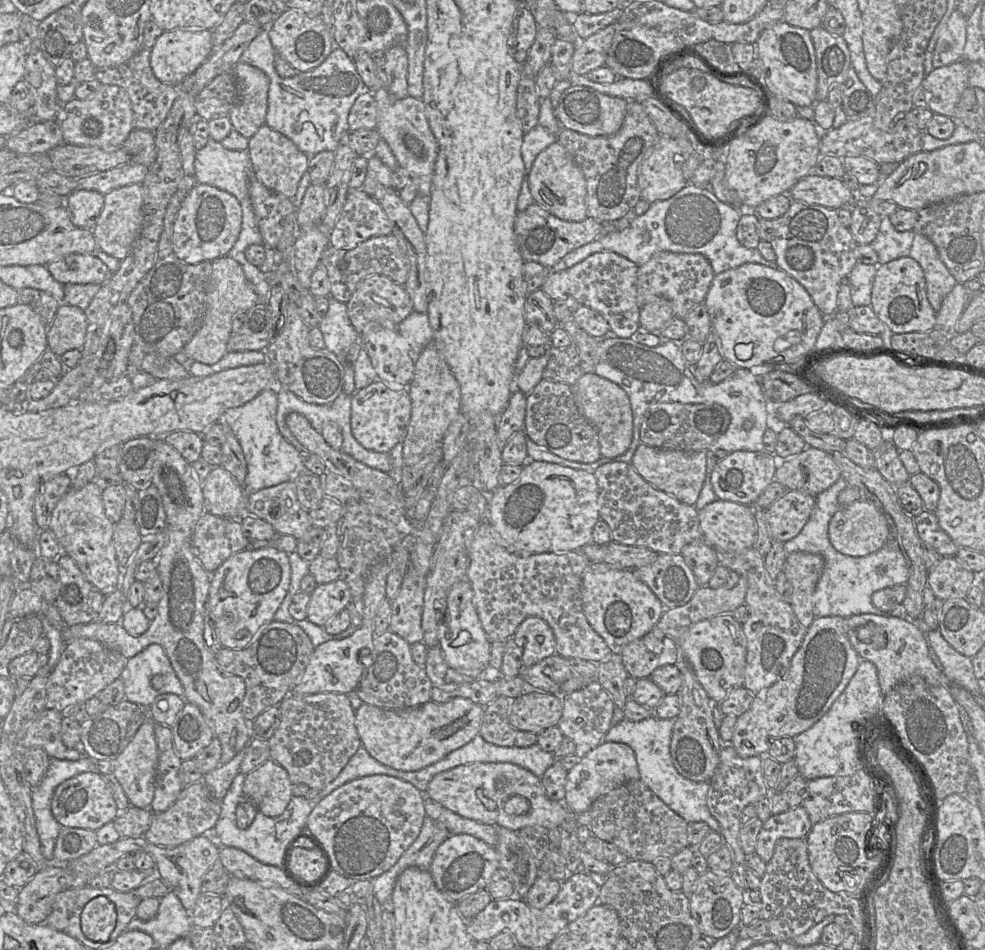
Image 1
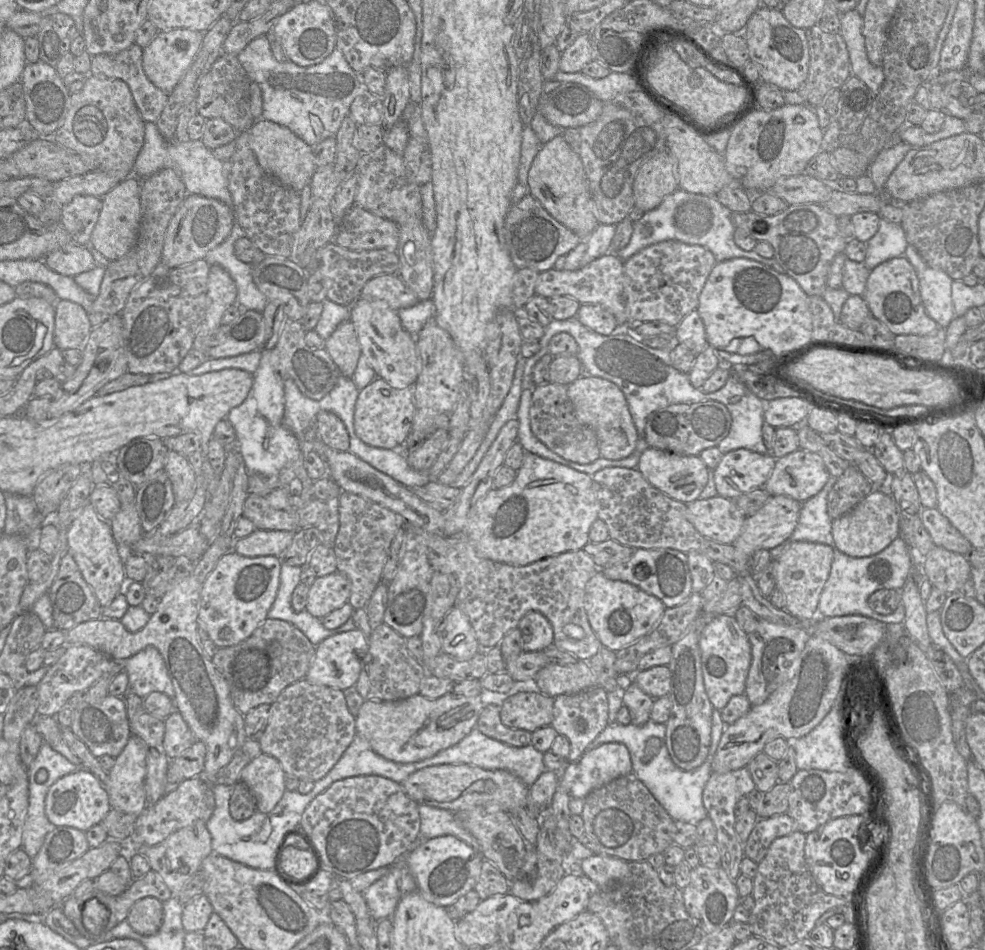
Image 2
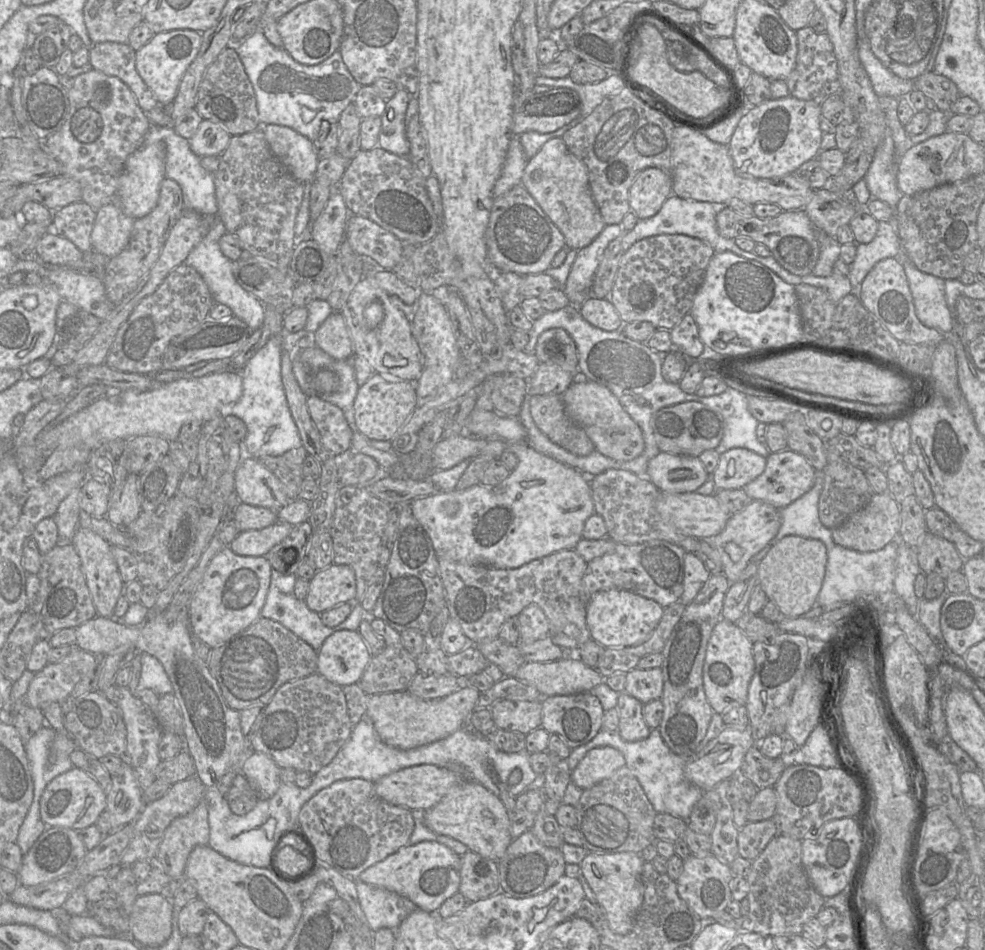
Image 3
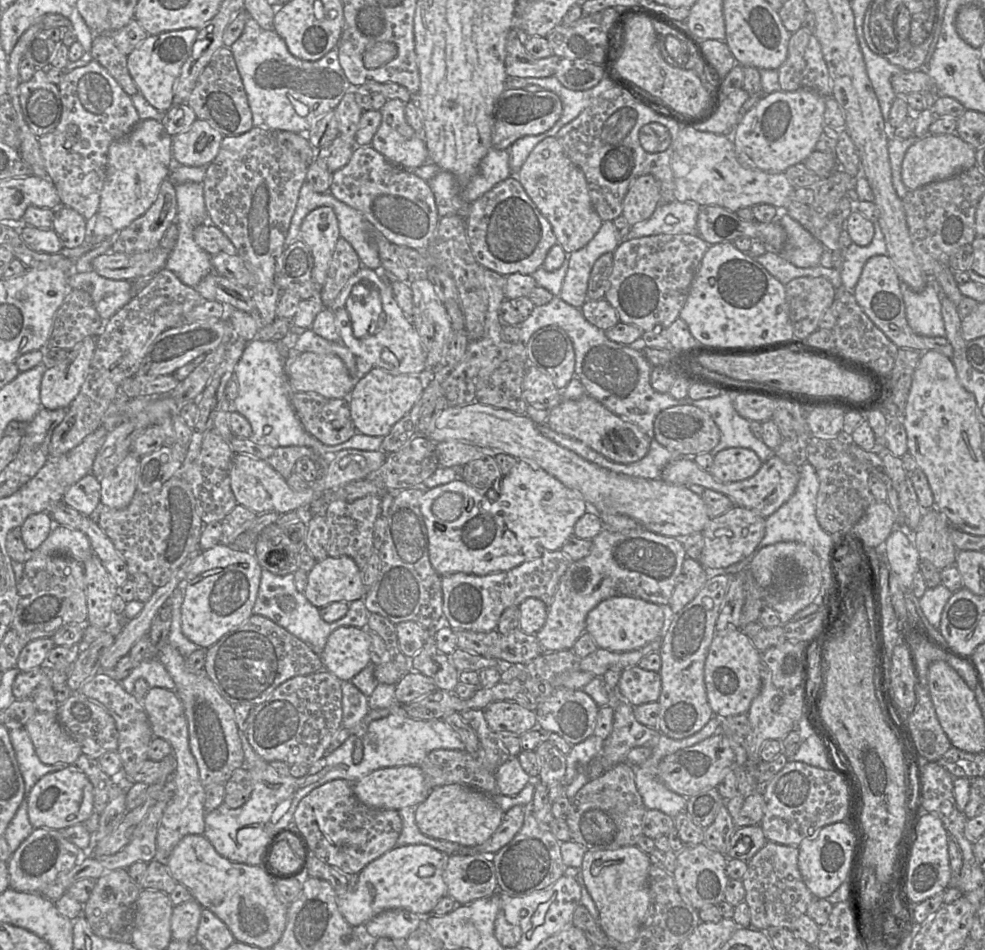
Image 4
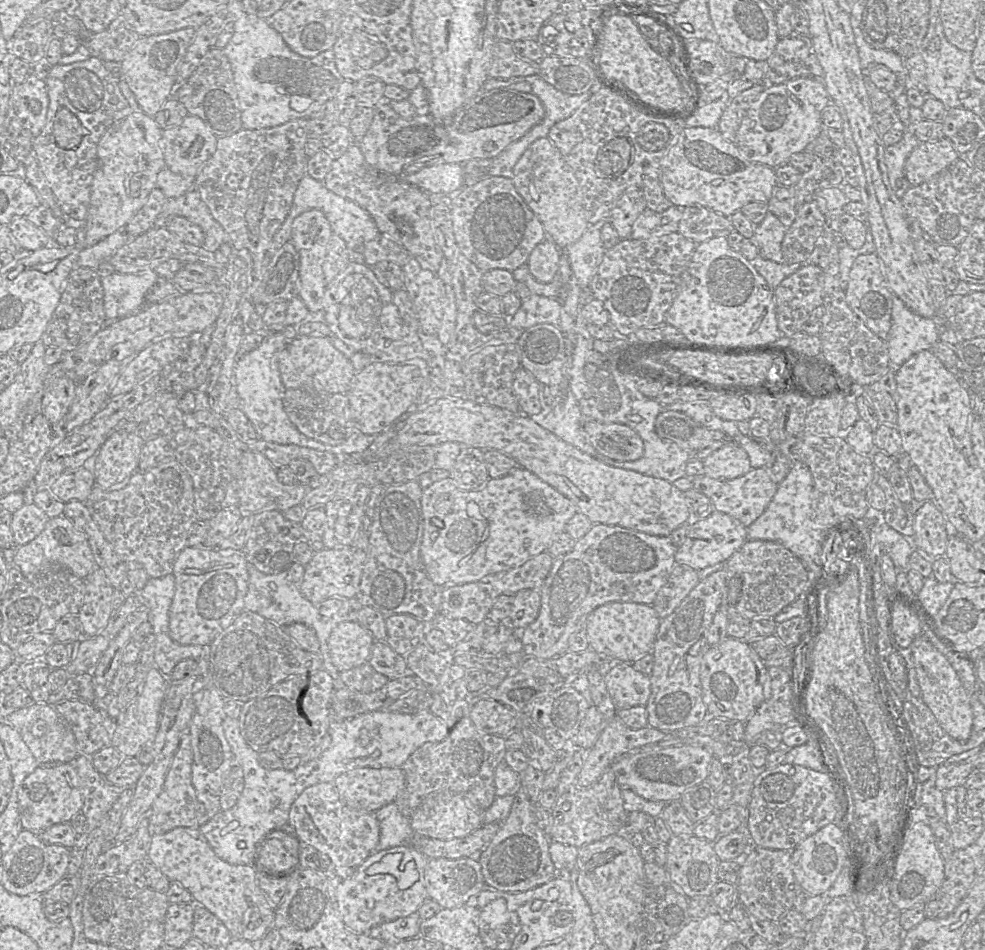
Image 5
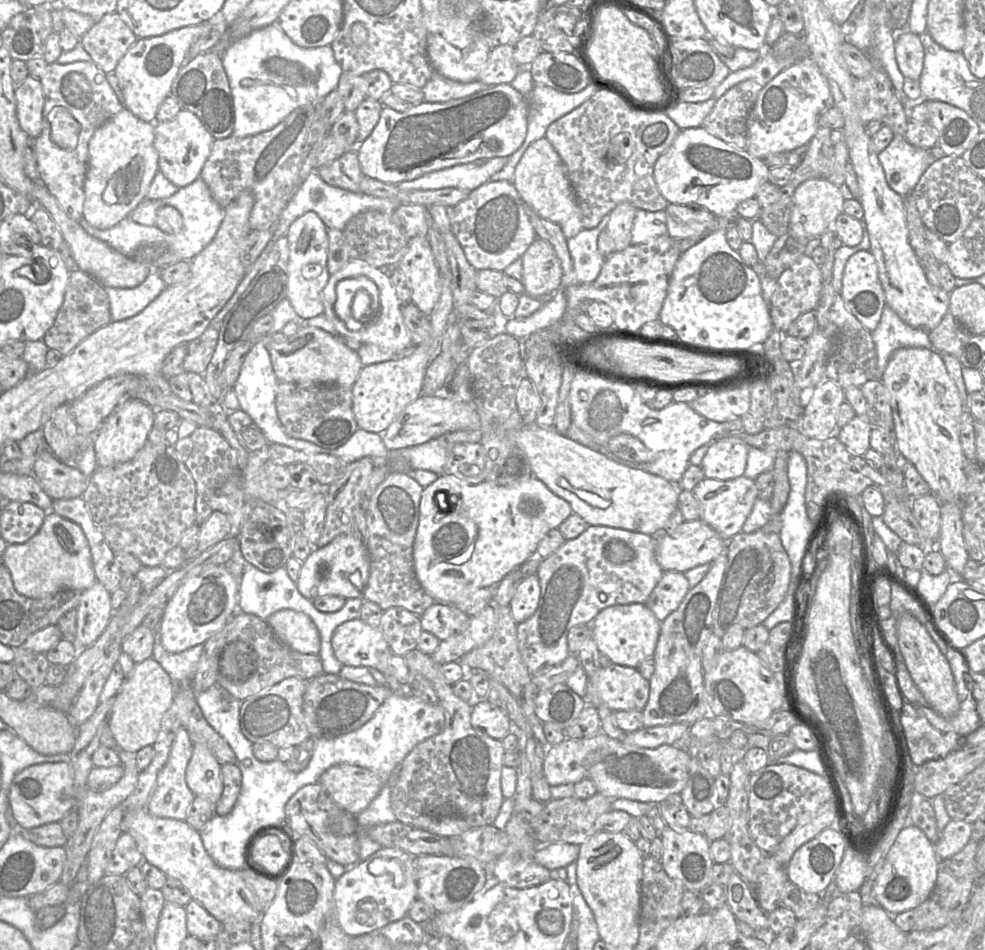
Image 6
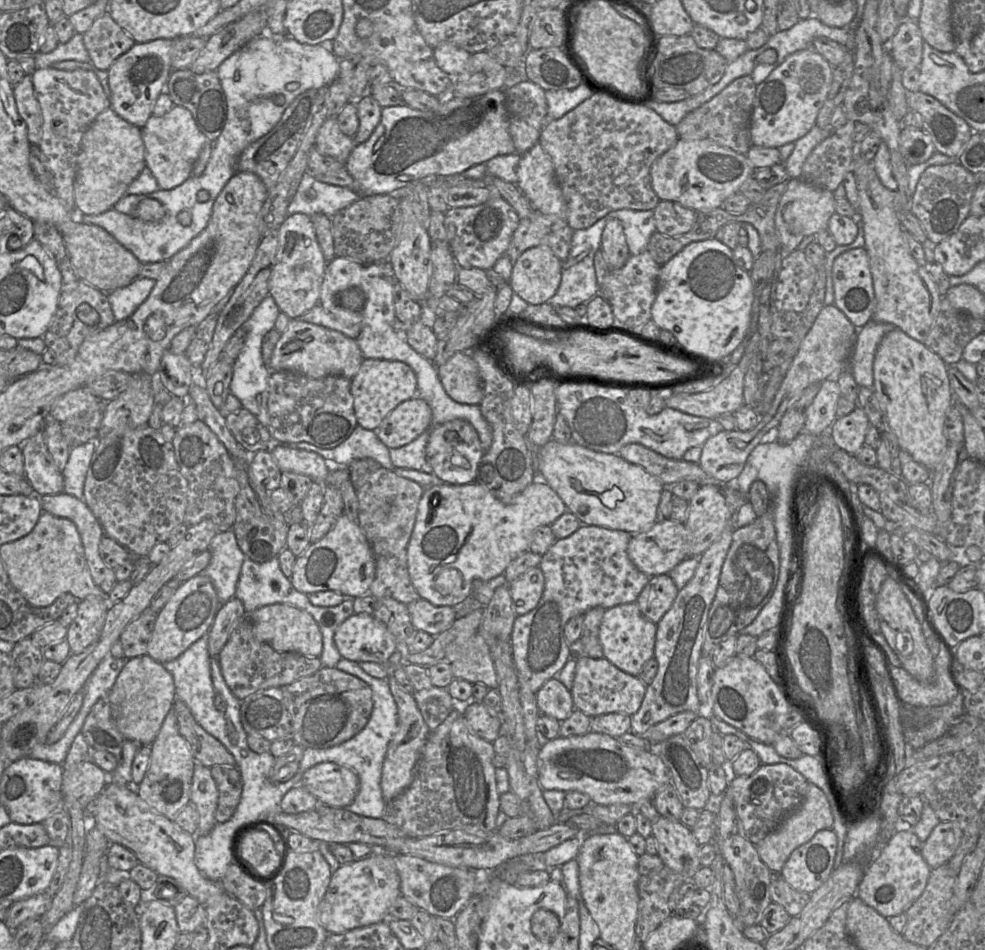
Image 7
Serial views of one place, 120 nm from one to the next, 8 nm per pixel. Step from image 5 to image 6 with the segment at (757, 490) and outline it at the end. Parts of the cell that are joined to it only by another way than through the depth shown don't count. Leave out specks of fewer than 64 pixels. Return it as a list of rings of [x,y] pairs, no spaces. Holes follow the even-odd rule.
[[[744,476],[730,480],[704,478],[693,488],[692,493],[700,503],[700,519],[725,541],[742,531],[742,526],[758,499],[755,481]]]

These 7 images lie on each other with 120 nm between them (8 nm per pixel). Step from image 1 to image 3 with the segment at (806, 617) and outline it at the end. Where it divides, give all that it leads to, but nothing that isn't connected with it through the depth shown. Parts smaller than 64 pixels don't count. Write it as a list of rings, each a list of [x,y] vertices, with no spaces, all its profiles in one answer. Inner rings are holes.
[[[798,535],[785,536],[758,563],[758,584],[768,600],[774,601],[785,617],[800,617],[811,610],[817,601],[827,559],[827,548],[821,540]]]

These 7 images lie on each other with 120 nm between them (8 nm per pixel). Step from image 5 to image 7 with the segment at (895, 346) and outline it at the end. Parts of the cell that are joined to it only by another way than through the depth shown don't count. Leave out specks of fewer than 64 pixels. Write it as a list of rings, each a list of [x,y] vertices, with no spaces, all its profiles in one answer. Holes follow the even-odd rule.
[[[871,320],[858,329],[848,369],[858,386],[873,388],[873,362],[878,345],[890,331],[899,329],[890,323]]]

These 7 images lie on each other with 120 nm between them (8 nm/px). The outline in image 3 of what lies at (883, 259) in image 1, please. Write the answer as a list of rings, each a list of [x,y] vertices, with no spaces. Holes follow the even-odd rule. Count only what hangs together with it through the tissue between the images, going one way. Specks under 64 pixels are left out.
[[[878,222],[875,238],[868,244],[857,244],[856,256],[849,265],[848,278],[853,292],[857,292],[870,270],[881,260],[899,258],[903,251],[893,222]]]

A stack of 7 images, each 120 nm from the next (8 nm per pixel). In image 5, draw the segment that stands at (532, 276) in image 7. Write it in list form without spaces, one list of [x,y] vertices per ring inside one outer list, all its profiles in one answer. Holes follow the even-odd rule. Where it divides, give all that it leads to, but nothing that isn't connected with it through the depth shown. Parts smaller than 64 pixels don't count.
[[[547,237],[535,246],[526,264],[536,280],[549,283],[559,277],[561,255],[562,250]]]

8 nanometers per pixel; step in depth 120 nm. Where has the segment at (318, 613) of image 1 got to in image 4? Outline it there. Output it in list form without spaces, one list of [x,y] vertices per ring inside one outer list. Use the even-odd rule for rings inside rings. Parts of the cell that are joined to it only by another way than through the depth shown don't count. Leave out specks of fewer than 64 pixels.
[[[349,556],[330,557],[316,561],[308,572],[304,596],[317,608],[333,602],[350,603],[364,599],[366,588],[361,571]]]

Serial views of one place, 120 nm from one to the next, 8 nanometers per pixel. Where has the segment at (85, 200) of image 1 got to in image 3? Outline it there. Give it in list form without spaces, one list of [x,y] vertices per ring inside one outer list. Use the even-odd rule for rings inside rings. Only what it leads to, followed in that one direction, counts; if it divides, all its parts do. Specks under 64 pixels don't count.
[[[83,201],[71,203],[53,213],[52,230],[88,253],[92,249],[90,236],[96,214]]]

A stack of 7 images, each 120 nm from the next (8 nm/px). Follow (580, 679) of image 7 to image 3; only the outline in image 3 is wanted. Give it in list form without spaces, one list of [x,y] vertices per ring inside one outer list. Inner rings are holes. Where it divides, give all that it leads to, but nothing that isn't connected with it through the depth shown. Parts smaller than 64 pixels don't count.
[[[634,668],[625,674],[625,692],[643,704],[661,699],[663,693],[663,672],[659,668]]]

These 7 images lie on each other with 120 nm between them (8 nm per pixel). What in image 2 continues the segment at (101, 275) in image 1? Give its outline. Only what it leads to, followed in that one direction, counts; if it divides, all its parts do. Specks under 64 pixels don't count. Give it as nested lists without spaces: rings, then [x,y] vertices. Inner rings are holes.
[[[76,243],[52,251],[42,260],[51,270],[72,278],[98,265],[86,247]]]

